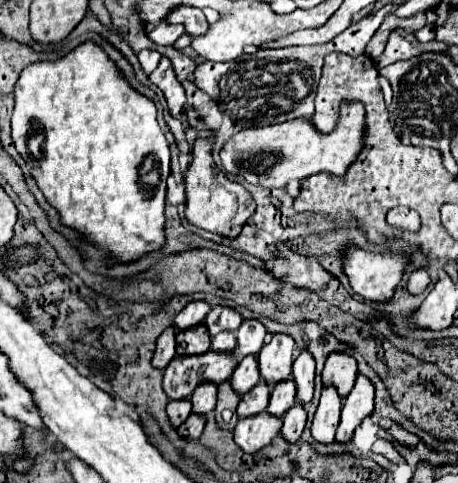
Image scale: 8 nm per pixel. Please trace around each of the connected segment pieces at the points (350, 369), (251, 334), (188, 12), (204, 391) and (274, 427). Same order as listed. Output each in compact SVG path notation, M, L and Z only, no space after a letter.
M334 351L328 355L326 365L322 369L322 383L324 385L334 385L342 397L350 393L354 387L358 373L356 359L344 351Z
M246 319L236 331L238 335L238 353L240 355L258 355L264 337L266 337L266 327L258 319Z
M190 5L174 7L166 15L164 21L168 21L168 23L184 23L186 33L190 33L190 35L202 35L208 29L208 21L206 21L202 9L196 9L196 7L190 7Z
M202 381L196 389L194 389L194 393L192 393L192 397L190 397L190 401L192 401L192 411L194 413L202 413L202 415L208 415L212 409L214 409L214 405L216 405L216 383L212 383L212 381Z
M262 411L252 417L238 419L234 427L234 441L246 453L256 453L262 447L270 445L274 437L280 435L282 419L272 417L268 411Z

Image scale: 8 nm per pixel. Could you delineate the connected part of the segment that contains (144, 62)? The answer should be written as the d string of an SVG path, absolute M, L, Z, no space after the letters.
M142 49L138 53L138 59L140 59L140 65L144 67L146 73L152 73L160 61L160 53L158 51L152 51L152 49Z

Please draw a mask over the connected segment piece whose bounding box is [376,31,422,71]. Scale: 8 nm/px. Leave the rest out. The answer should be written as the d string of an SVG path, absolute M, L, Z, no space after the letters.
M393 31L390 33L385 50L376 61L376 69L380 71L396 61L418 57L418 53L422 53L422 51L414 49L409 41Z

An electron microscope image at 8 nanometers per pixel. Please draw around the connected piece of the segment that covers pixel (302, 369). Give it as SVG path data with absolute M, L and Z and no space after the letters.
M308 349L300 351L300 355L296 357L294 365L292 365L292 377L298 389L296 401L300 403L310 403L312 393L314 393L314 357Z

